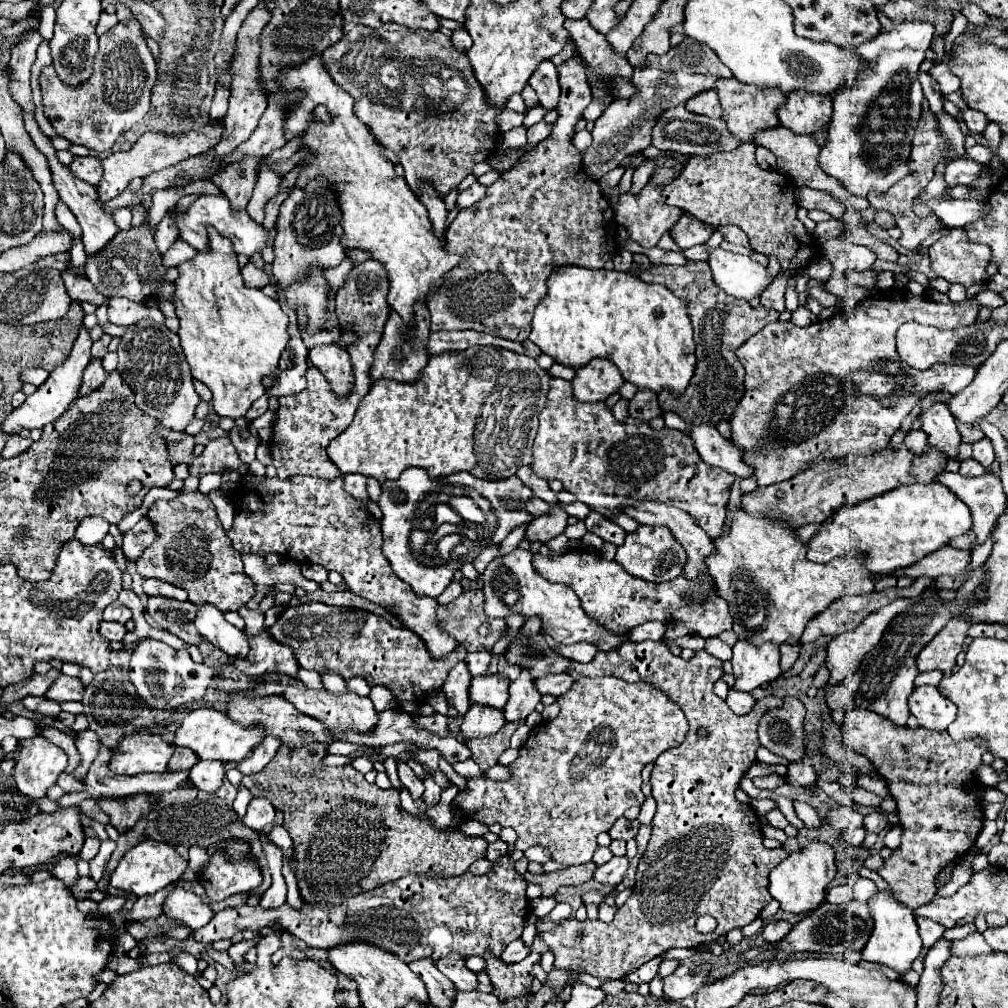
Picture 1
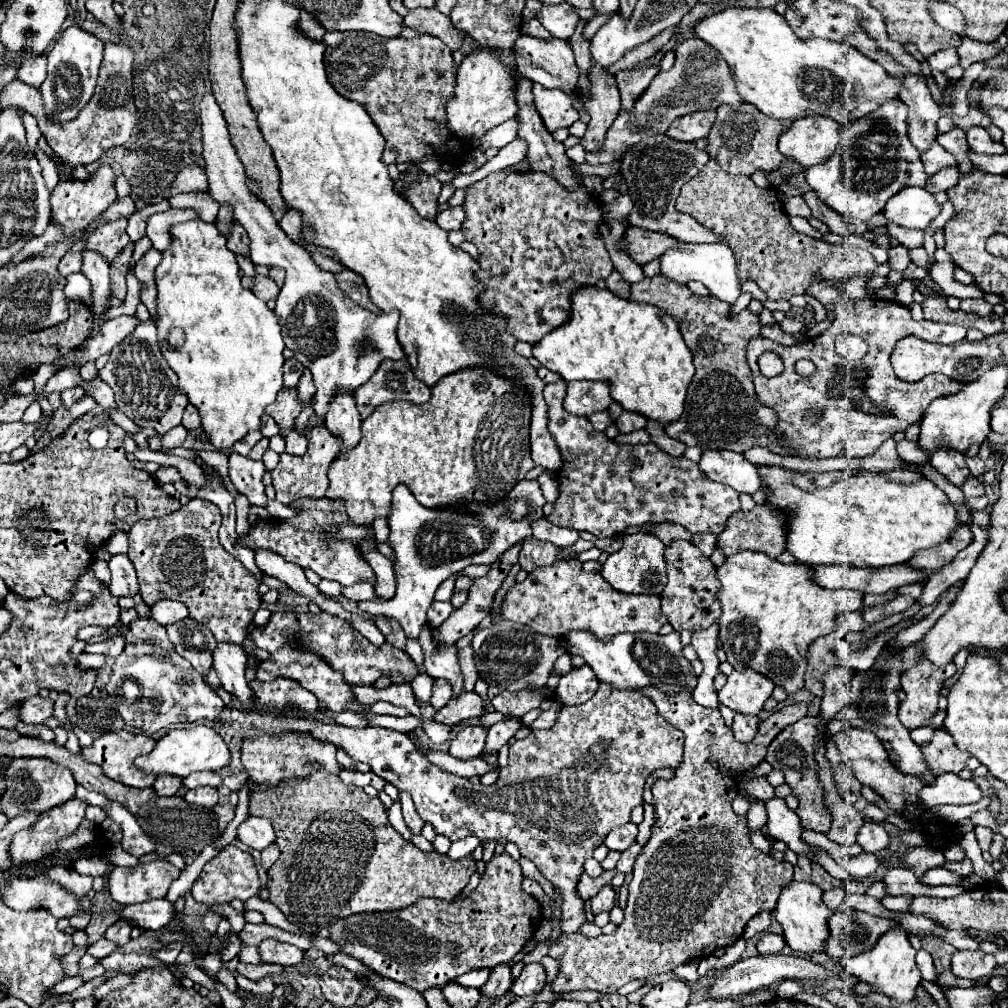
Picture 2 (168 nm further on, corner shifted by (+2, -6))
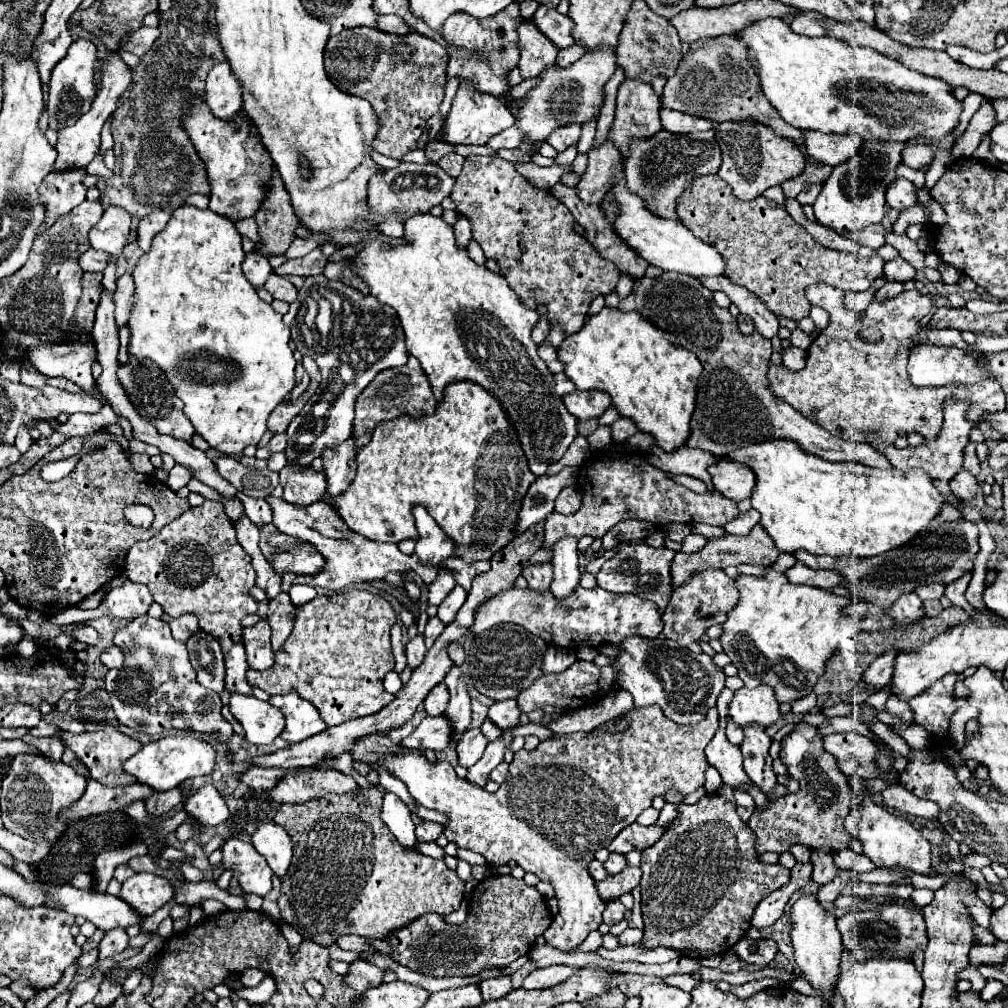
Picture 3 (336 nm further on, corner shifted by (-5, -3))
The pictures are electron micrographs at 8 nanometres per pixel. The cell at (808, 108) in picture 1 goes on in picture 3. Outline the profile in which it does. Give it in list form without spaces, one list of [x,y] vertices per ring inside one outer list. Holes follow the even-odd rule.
[[[803,131],[803,133],[805,133],[807,153],[813,159],[823,161],[825,165],[831,167],[851,159],[863,145],[859,137],[851,137],[851,135],[833,135],[833,133],[827,135],[819,131]]]

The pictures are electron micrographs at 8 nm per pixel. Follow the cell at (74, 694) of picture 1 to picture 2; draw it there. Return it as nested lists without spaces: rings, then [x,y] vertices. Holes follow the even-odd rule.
[[[32,696],[32,698],[26,698],[22,702],[20,720],[28,722],[28,724],[38,724],[38,722],[44,722],[46,718],[50,718],[50,716],[54,716],[54,702],[50,698]]]

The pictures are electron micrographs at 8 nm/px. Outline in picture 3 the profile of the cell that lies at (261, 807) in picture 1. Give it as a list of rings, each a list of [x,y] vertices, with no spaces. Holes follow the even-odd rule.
[[[267,821],[257,827],[257,833],[251,837],[251,843],[267,859],[267,865],[273,869],[273,873],[281,879],[287,873],[293,857],[291,837],[279,825]]]

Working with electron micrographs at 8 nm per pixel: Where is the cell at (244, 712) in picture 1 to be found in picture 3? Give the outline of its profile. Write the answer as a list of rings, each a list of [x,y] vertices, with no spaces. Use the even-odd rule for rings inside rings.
[[[317,767],[311,771],[287,775],[275,789],[271,789],[275,803],[291,805],[303,805],[313,797],[325,797],[327,793],[359,797],[359,785],[349,775],[343,775],[329,767]]]

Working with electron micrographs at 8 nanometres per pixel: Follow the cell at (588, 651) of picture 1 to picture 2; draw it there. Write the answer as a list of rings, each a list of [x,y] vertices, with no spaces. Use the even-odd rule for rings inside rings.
[[[584,664],[584,666],[574,666],[560,678],[556,696],[558,702],[562,704],[582,704],[588,698],[592,698],[596,688],[598,688],[596,674],[592,672],[592,668],[588,668],[588,664]]]

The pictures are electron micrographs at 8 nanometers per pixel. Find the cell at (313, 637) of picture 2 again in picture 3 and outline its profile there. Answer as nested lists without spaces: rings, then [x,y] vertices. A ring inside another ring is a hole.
[[[261,619],[253,627],[243,629],[243,645],[247,651],[247,663],[251,669],[264,671],[273,665],[271,627],[269,627],[267,619]]]

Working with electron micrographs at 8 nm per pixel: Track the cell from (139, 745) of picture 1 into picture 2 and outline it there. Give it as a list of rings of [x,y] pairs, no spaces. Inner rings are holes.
[[[118,730],[118,732],[108,732],[108,734],[100,736],[98,740],[94,740],[94,744],[90,748],[82,748],[82,754],[84,754],[84,760],[100,764],[104,768],[104,774],[110,780],[116,780],[116,782],[122,782],[122,784],[134,786],[134,788],[146,788],[146,786],[154,784],[156,776],[148,776],[146,772],[140,772],[140,768],[136,768],[134,760],[136,760],[136,756],[148,754],[154,746],[156,746],[156,740],[150,736]]]

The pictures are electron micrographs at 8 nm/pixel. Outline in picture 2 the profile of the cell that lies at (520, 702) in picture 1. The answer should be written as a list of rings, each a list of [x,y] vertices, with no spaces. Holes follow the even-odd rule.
[[[506,716],[498,724],[488,728],[488,738],[486,738],[486,748],[484,752],[498,752],[520,728],[522,720],[518,716]]]

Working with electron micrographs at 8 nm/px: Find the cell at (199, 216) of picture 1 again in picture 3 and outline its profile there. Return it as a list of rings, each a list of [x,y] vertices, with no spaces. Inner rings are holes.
[[[155,211],[147,217],[143,217],[137,225],[137,243],[139,243],[139,249],[141,251],[149,251],[151,249],[151,241],[153,237],[163,231],[163,227],[167,225],[169,221],[169,213],[163,213],[163,211]]]

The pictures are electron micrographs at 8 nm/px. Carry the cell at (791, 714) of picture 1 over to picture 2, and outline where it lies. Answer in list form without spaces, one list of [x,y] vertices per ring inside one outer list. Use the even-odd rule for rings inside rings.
[[[806,716],[798,720],[796,724],[790,724],[780,732],[772,744],[768,746],[766,762],[772,764],[772,768],[782,770],[786,776],[786,784],[792,788],[792,794],[798,798],[798,818],[802,822],[802,828],[814,830],[814,832],[828,832],[832,818],[824,806],[824,792],[816,778],[816,762],[814,762],[814,744],[818,742],[818,718]]]

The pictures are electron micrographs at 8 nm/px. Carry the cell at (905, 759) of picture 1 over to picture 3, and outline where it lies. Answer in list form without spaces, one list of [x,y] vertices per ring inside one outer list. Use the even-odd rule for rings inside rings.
[[[843,733],[843,735],[827,735],[823,737],[823,745],[827,753],[831,753],[837,761],[837,767],[847,777],[859,777],[863,781],[867,779],[897,779],[897,773],[891,769],[889,773],[879,775],[875,753],[877,745],[871,743],[869,737],[863,737],[859,733]]]

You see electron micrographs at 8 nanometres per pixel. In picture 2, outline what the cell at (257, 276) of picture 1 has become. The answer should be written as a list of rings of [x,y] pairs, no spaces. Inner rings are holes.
[[[256,274],[256,276],[242,276],[242,286],[244,288],[250,288],[258,298],[262,300],[274,300],[280,292],[280,288],[276,286],[274,280],[270,280],[268,276],[262,276],[262,274]]]

